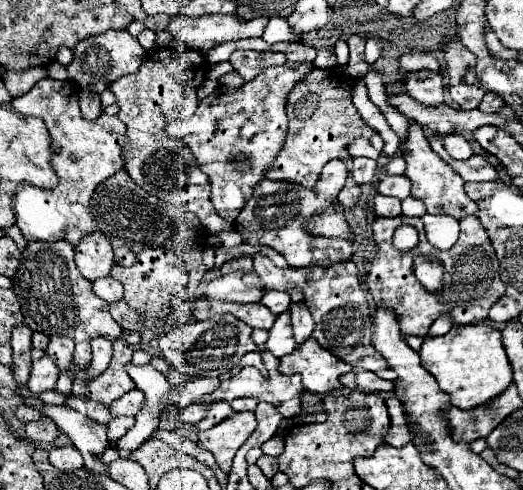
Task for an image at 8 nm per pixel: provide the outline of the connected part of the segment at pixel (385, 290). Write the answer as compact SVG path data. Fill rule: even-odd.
M400 214L396 218L376 216L372 222L372 230L374 230L374 240L378 244L378 252L376 252L376 258L372 260L372 268L368 272L366 284L368 284L368 290L374 296L376 304L384 304L384 306L396 310L400 330L404 336L410 336L410 334L426 336L430 324L444 314L448 314L448 318L454 324L480 324L488 318L490 306L504 296L506 286L500 280L500 266L498 266L496 252L492 248L492 242L486 236L486 230L480 226L480 220L476 216L462 218L460 238L448 252L440 252L428 244L426 236L424 236L422 218L410 218L404 214ZM400 224L412 224L420 232L420 242L414 250L400 252L392 246L392 232ZM418 256L440 258L440 266L442 266L444 278L446 278L446 288L440 294L428 292L414 276L412 264L414 264L414 258L418 258Z

